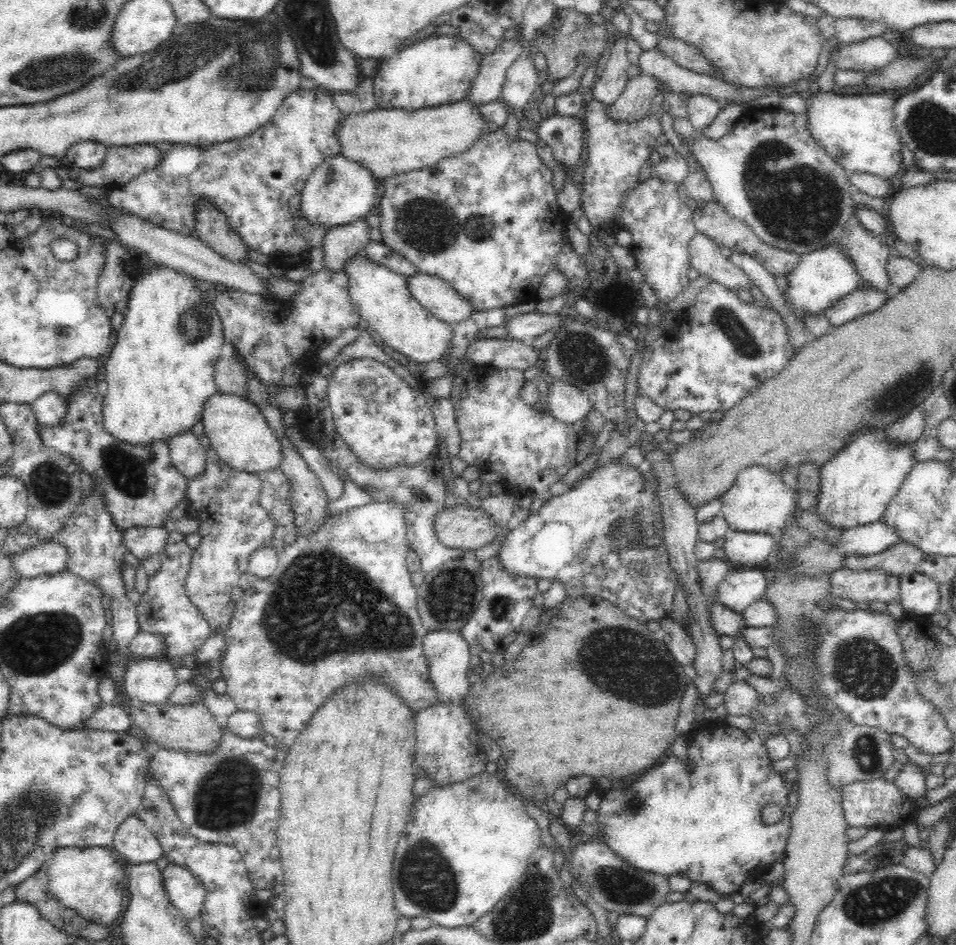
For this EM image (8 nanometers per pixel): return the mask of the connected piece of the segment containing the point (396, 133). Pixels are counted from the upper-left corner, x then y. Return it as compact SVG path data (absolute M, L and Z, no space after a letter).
M466 100L418 110L377 107L374 110L360 111L345 116L337 130L339 153L344 158L367 168L374 178L385 179L400 173L434 166L443 158L461 153L487 129L489 124L490 122L479 113L478 104Z

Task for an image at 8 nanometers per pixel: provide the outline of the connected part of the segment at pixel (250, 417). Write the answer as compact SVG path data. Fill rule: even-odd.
M214 393L206 399L201 412L201 422L211 447L224 461L237 471L248 473L278 467L281 461L281 446L277 436L269 427L265 416L246 396L234 393Z

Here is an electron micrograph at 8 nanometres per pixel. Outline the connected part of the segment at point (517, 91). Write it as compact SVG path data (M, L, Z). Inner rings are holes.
M527 53L520 55L508 68L502 84L501 97L513 109L526 109L531 105L536 90L538 73Z

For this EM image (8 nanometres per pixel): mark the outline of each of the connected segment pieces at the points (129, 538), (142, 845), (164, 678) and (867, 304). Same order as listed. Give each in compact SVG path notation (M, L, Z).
M132 526L122 532L122 538L128 550L142 561L148 556L160 555L166 548L169 531L166 527Z
M136 815L122 820L113 847L131 864L155 863L163 854L157 837Z
M165 657L130 659L124 674L125 690L144 704L165 703L179 683L176 667L176 662Z
M860 287L850 295L844 296L834 307L824 312L830 324L840 326L859 316L879 310L888 300L891 300L889 290L862 290Z

